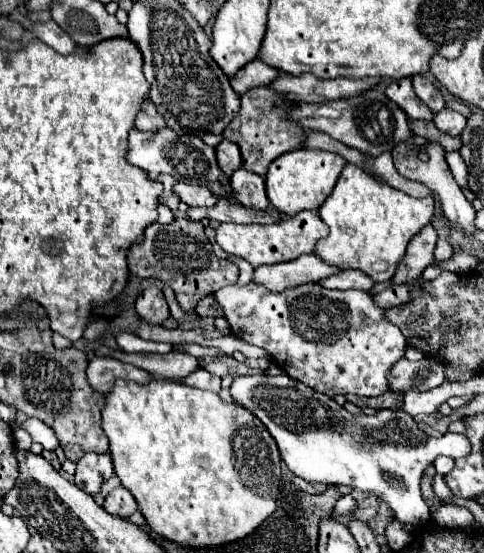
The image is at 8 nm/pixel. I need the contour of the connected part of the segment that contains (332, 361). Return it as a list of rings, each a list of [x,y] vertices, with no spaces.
[[[250,282],[246,286],[226,286],[214,296],[224,310],[230,332],[236,338],[264,348],[272,362],[278,364],[292,380],[298,380],[330,398],[338,394],[372,398],[386,392],[388,370],[404,356],[406,350],[406,340],[402,332],[394,324],[388,324],[386,318],[382,318],[384,310],[378,308],[372,302],[372,296],[362,290],[326,290],[318,284],[302,284],[296,288],[288,288],[286,292],[274,294],[266,292],[264,286]]]

